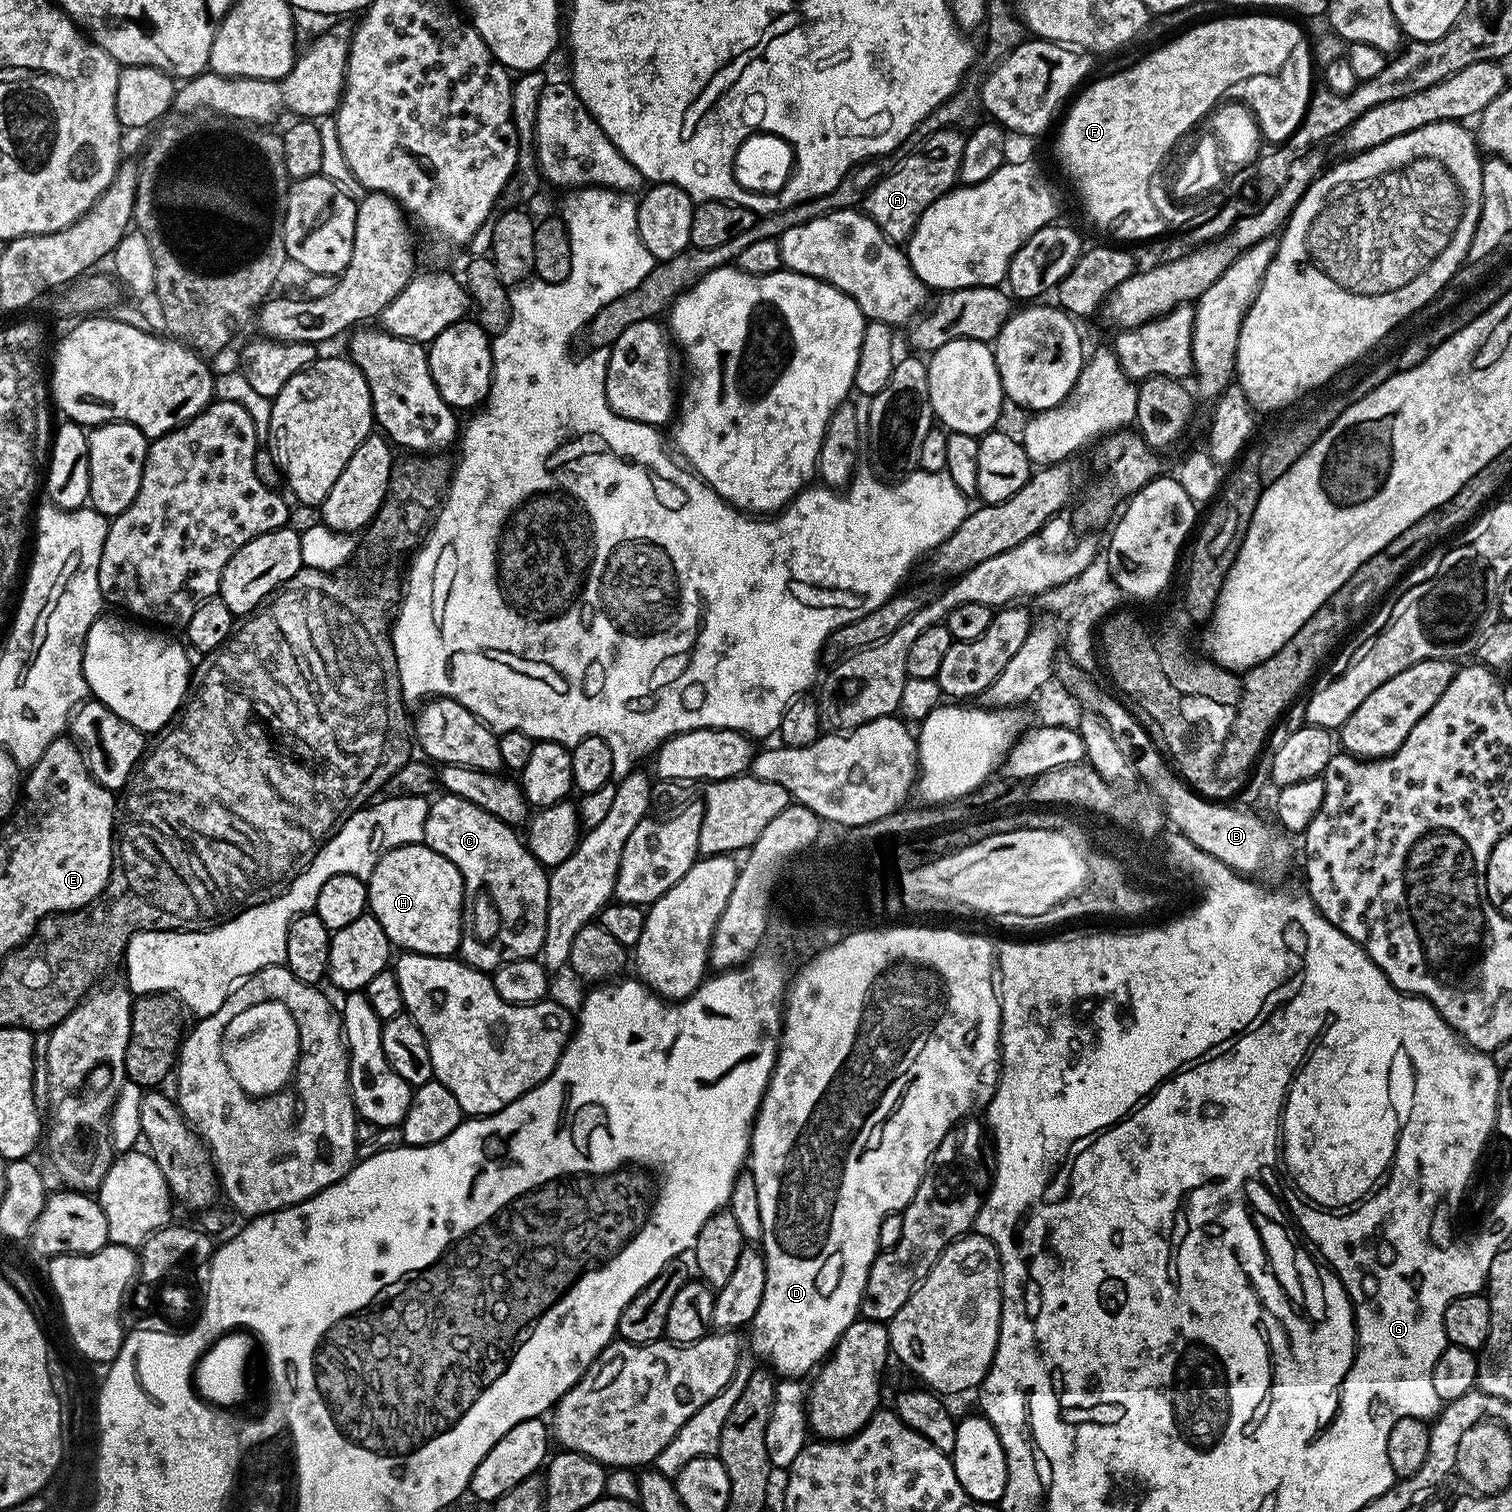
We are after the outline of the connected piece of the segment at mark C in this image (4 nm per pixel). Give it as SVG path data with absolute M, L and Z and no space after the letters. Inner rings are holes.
M437 795L428 809L423 843L454 862L464 879L464 929L460 935L458 956L465 964L479 968L481 972L491 973L506 962L531 960L544 944L549 873L532 857L527 843L521 837L519 840L516 832L513 825L503 824L461 796Z

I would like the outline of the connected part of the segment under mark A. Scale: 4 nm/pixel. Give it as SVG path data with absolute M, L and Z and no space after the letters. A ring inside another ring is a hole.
M944 128L935 132L919 148L909 151L909 156L889 176L882 177L873 186L872 192L865 194L862 205L864 215L871 216L889 240L907 241L922 213L939 196L952 191L958 180L965 137L965 133L958 128Z

